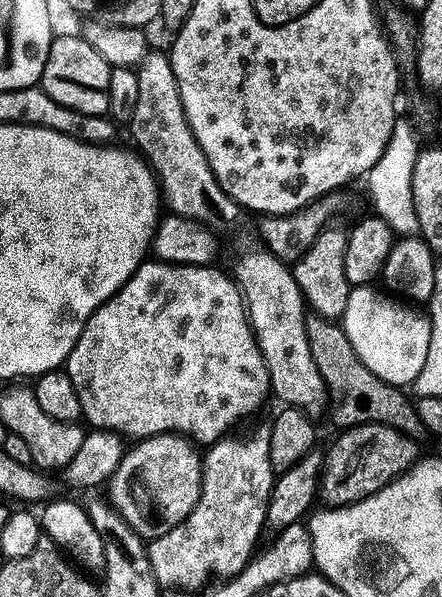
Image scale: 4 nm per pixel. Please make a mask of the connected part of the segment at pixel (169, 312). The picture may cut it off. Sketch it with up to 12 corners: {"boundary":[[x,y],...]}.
{"boundary":[[145,261],[66,373],[89,427],[210,448],[272,389],[212,266]]}

